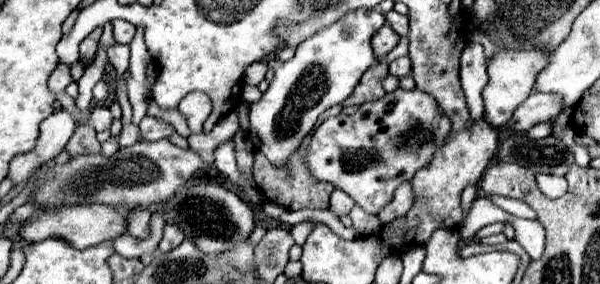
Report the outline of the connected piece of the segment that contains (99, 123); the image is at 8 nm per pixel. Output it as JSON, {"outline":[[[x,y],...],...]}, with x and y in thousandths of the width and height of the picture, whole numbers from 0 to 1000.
{"outline":[[[160,377],[160,384],[153,391],[153,405],[150,405],[150,440],[153,440],[160,461],[177,461],[177,454],[183,454],[187,426],[190,426],[190,412],[187,412],[187,398],[183,398],[177,377]]]}

